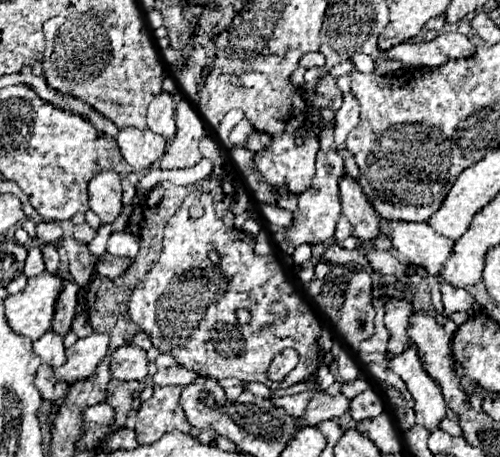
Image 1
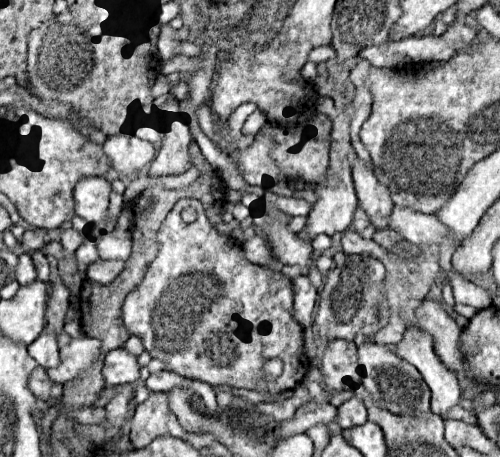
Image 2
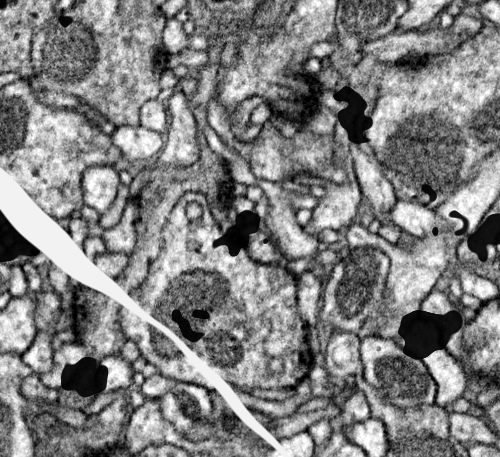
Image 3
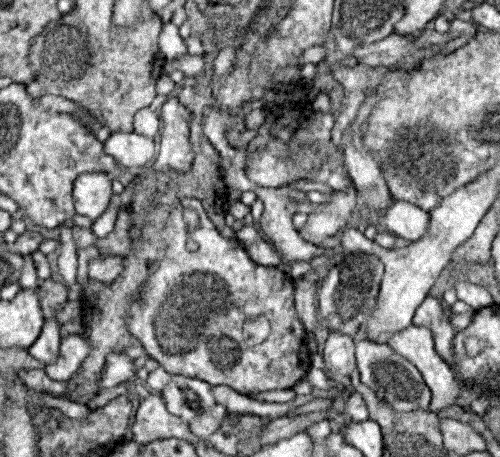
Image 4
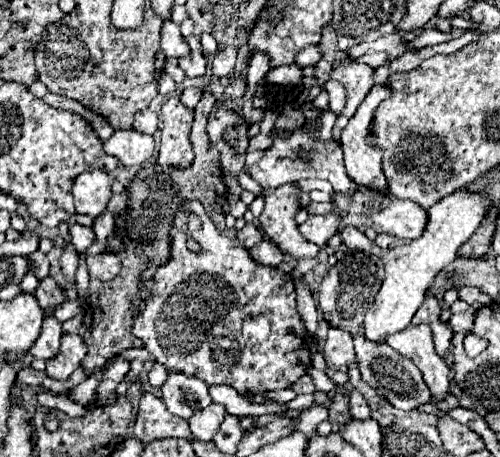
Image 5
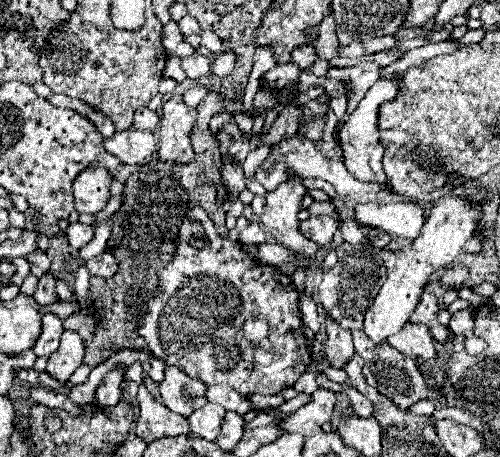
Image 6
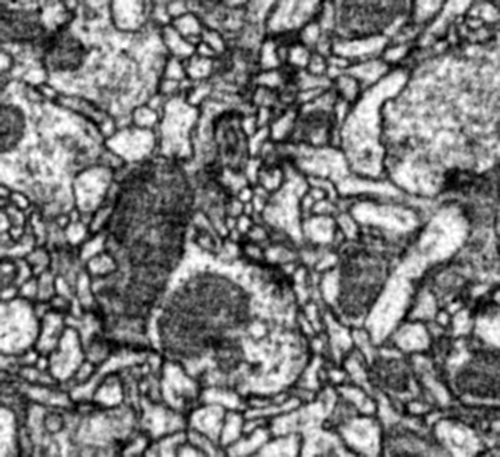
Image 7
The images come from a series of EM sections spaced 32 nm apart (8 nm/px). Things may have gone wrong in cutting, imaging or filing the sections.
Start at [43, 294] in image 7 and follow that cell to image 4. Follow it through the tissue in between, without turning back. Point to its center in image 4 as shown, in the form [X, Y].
[54, 296]

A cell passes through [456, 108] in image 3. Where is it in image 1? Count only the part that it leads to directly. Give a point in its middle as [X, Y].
[417, 132]

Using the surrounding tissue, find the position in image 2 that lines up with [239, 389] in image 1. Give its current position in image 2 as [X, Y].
[229, 395]

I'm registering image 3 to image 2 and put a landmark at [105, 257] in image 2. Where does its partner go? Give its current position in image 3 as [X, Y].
[111, 251]

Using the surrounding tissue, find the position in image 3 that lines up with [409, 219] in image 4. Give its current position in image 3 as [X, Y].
[413, 215]

